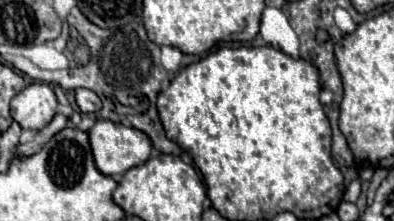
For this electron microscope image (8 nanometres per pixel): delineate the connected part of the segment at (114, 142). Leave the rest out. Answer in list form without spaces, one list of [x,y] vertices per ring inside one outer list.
[[[96,120],[88,136],[96,168],[112,178],[122,176],[128,168],[144,164],[152,152],[146,134],[118,122]]]

